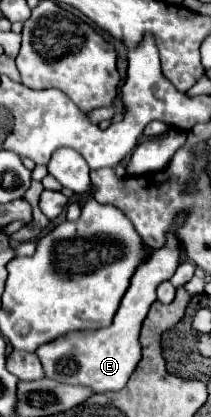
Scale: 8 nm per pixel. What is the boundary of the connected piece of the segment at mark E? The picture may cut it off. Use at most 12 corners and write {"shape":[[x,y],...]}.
{"shape":[[174,236],[134,272],[114,322],[36,350],[48,378],[122,390],[142,358],[156,286],[180,264]]}

